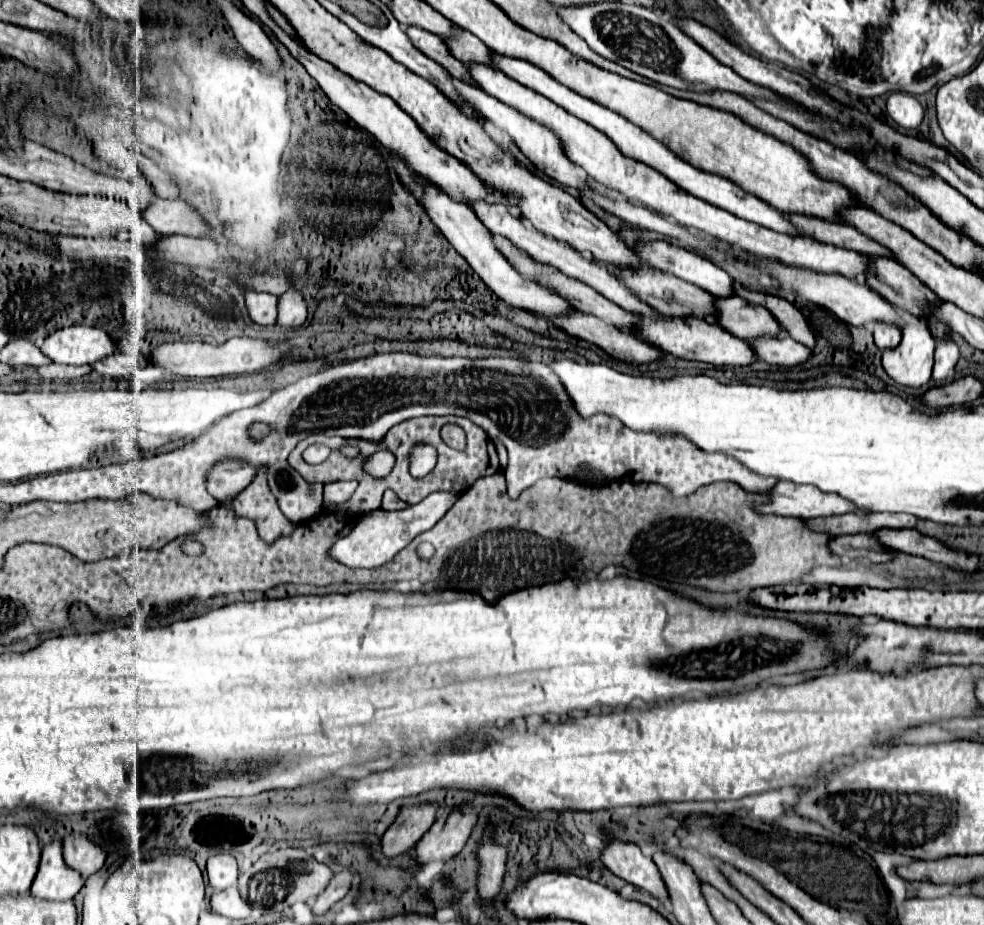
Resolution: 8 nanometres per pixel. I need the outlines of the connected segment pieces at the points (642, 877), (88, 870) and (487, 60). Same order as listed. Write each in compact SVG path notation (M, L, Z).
M611 838L605 844L605 848L601 850L601 862L615 876L647 890L653 898L657 898L661 902L665 902L669 898L655 862L649 856L643 856L643 852L637 844L619 842L617 838Z
M71 832L63 840L63 856L69 866L79 870L87 878L103 866L107 852L103 848L99 848L97 844L93 844L87 836Z
M457 28L457 40L445 40L445 44L457 60L463 60L463 64L483 64L495 68L495 64L491 64L491 50L463 28Z

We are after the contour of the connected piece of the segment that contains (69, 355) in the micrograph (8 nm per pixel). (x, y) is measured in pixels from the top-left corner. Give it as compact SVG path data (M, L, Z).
M75 324L53 332L45 340L41 350L57 364L81 366L111 356L119 348L105 330Z

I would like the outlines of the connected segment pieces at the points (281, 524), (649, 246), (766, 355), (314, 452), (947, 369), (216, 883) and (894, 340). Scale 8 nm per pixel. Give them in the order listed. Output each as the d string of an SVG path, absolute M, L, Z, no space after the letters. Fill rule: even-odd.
M263 470L243 492L225 504L225 508L237 518L253 520L263 542L275 542L297 528L295 522L281 514L275 496L271 496L271 488L267 488L267 472Z
M635 240L631 242L631 248L635 248L635 252L639 252L639 258L643 262L647 262L651 268L657 268L657 270L663 270L663 272L673 272L675 276L679 276L681 280L687 280L707 292L711 292L713 296L733 296L733 280L731 276L721 270L719 266L715 266L711 260L699 256L697 252L689 252L687 248L681 248L681 246L673 246L665 240L653 240L653 242L643 242L643 240Z
M763 336L763 340L751 342L751 348L759 360L783 368L803 364L811 356L811 350L791 340L791 336L783 336L783 340L767 340L767 336Z
M321 444L310 445L303 453L303 458L306 462L318 464L325 461L330 454L330 449Z
M939 340L935 348L935 368L933 368L933 380L941 382L953 376L953 368L959 360L959 348L957 344L949 340Z
M215 854L207 860L207 874L215 890L225 890L237 884L237 862L231 854Z
M873 324L877 348L895 348L901 342L901 328L891 328L891 324Z

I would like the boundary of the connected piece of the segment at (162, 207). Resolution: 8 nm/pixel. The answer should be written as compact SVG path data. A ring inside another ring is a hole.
M155 198L143 212L143 218L159 234L183 234L195 238L207 238L211 234L211 224L195 206L183 200Z

